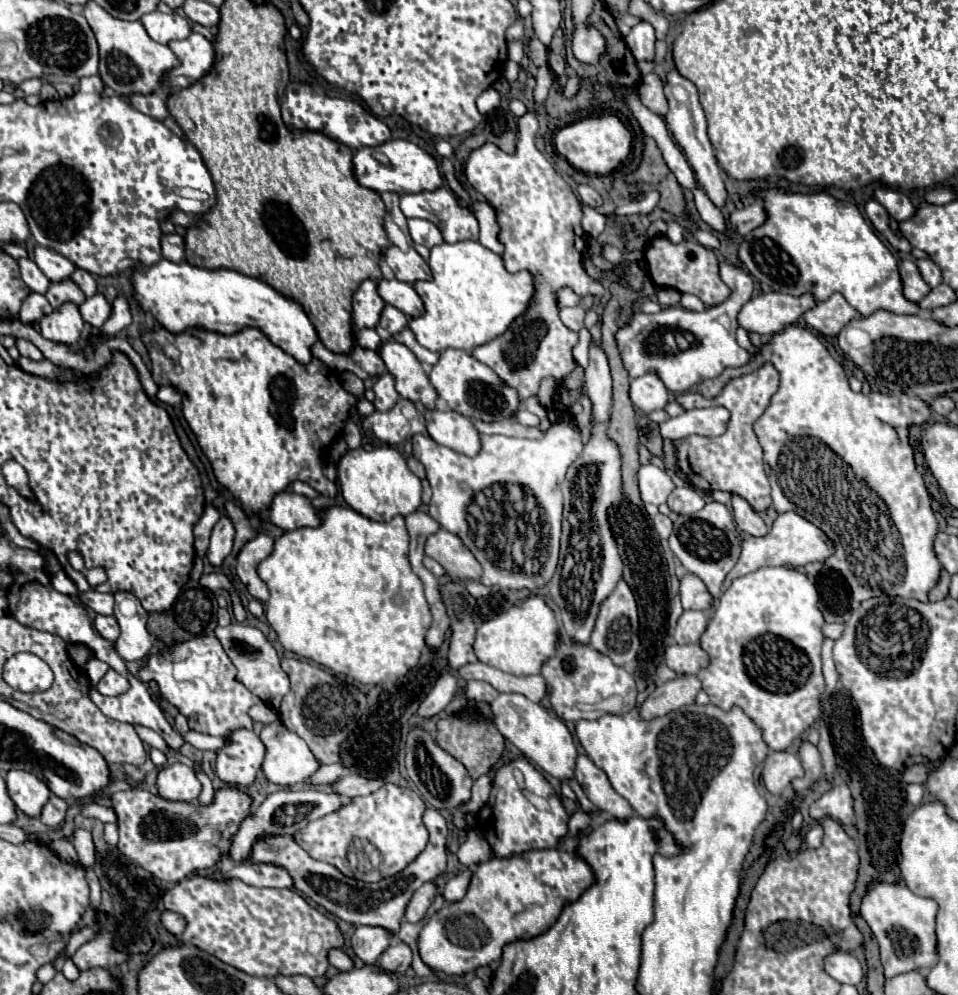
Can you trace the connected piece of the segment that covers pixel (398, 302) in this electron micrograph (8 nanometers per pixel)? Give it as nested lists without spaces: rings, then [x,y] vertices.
[[[396,278],[392,280],[378,280],[378,292],[384,298],[386,304],[398,308],[400,312],[404,312],[406,316],[420,316],[424,314],[424,302],[422,298],[416,294],[414,286],[400,282]]]

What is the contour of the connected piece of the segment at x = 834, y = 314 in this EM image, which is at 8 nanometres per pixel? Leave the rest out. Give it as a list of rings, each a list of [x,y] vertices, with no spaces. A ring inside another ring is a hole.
[[[832,294],[828,300],[816,304],[812,310],[804,314],[806,324],[820,332],[822,336],[838,336],[838,332],[854,318],[860,318],[860,314],[846,302],[842,294]]]

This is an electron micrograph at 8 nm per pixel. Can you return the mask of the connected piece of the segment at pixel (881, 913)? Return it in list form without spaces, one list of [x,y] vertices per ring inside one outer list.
[[[872,884],[860,904],[860,914],[866,918],[872,934],[880,944],[882,966],[886,978],[912,972],[930,970],[938,962],[936,952],[936,912],[938,904],[932,898],[912,894],[904,884]]]

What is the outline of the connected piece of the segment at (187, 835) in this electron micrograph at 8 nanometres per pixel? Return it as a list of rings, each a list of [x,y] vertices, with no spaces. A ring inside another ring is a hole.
[[[142,788],[112,794],[112,808],[118,816],[118,850],[140,864],[152,876],[166,882],[182,882],[196,870],[212,868],[226,854],[232,836],[250,814],[250,796],[238,788],[222,788],[214,802],[198,806],[196,802],[170,802]]]

